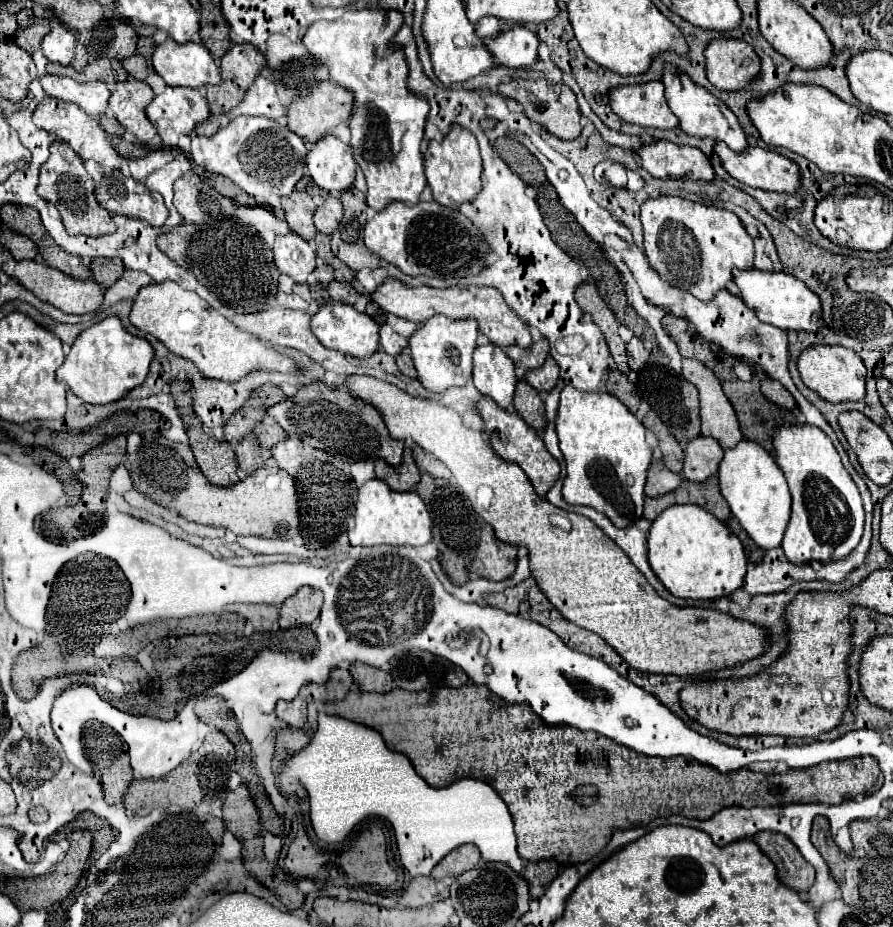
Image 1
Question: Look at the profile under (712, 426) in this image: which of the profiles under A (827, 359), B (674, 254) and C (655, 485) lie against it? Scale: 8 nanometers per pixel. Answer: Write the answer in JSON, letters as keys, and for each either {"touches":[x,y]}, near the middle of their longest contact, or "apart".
{"A":"apart","B":"apart","C":"apart"}

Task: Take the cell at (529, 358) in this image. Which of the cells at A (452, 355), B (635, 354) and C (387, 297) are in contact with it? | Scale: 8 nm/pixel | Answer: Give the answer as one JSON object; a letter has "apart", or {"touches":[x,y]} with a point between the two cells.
{"A":"apart","B":"apart","C":{"touches":[519,346]}}

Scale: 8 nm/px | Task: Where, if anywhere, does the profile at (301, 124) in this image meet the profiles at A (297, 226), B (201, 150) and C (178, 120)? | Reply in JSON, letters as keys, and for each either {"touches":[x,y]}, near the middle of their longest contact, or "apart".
{"A":"apart","B":{"touches":[296,134]},"C":"apart"}

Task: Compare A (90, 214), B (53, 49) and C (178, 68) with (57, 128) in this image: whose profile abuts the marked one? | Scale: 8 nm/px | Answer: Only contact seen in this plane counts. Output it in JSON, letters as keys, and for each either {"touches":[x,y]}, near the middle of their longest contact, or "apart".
{"A":{"touches":[70,147]},"B":"apart","C":"apart"}

